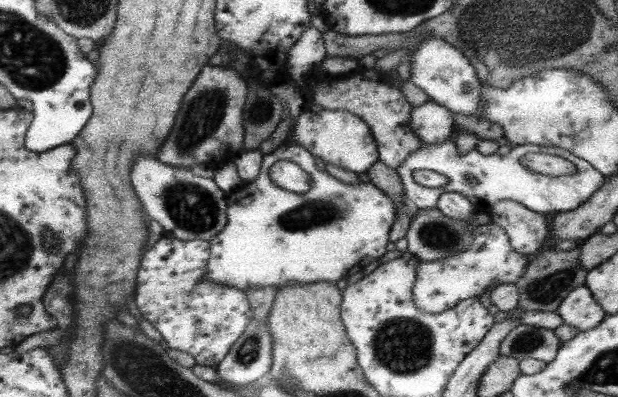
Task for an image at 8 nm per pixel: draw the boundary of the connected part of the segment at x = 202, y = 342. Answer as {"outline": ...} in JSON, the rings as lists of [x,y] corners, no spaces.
{"outline":[[[166,232],[155,247],[145,252],[137,303],[171,348],[194,355],[200,365],[217,369],[245,335],[255,315],[245,290],[211,280],[209,263],[212,255],[212,242],[182,240],[173,232]]]}

